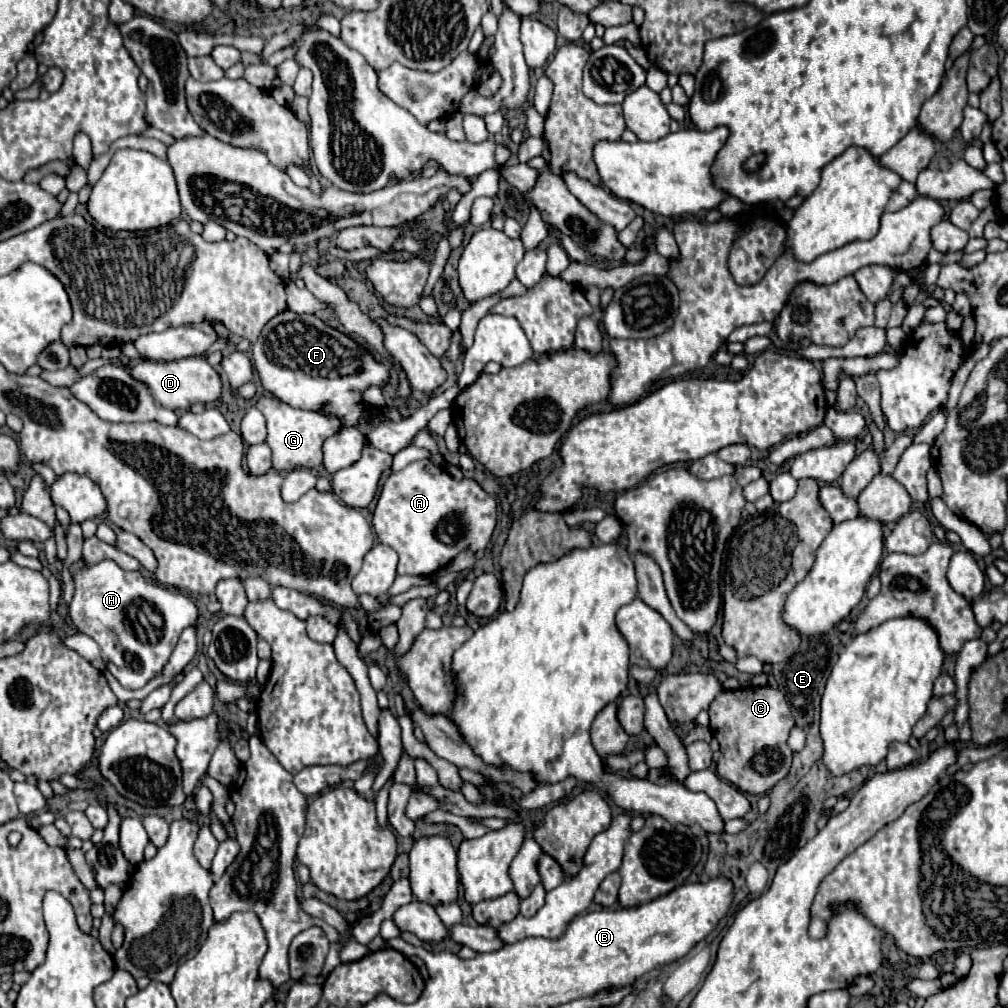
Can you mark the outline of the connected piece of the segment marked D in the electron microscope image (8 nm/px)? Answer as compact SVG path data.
M202 356L174 360L174 362L138 360L136 364L132 364L130 374L134 376L134 380L146 384L150 396L158 406L164 406L170 410L190 410L190 406L196 402L202 402L202 404L214 402L220 396L220 388L222 388L220 376Z

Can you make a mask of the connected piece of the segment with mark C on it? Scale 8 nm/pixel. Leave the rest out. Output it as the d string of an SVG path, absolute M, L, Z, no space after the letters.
M738 688L722 690L708 708L710 730L720 742L722 758L718 774L748 794L766 794L790 770L790 748L786 744L794 716L778 688Z

